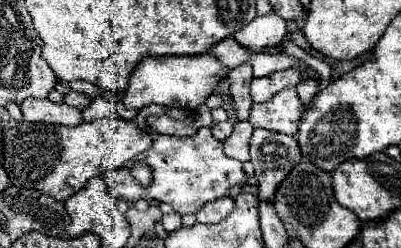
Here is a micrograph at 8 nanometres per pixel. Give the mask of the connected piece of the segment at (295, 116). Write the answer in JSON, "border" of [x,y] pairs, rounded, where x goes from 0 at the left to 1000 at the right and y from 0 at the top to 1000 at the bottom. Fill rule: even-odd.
{"border":[[[708,359],[663,415],[633,415],[618,480],[633,520],[668,520],[683,536],[738,544],[748,464],[753,464],[753,415],[738,367]]]}

